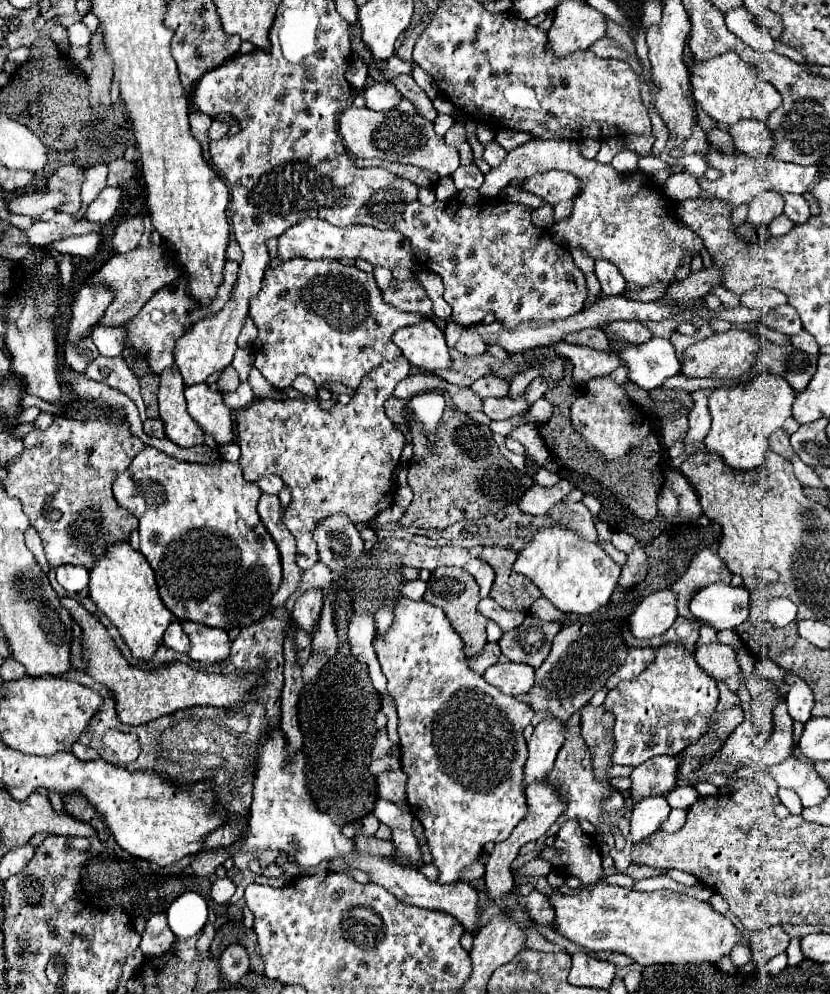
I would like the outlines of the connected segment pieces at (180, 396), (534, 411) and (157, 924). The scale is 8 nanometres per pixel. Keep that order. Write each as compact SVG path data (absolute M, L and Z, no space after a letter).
M176 366L166 368L160 374L158 404L164 422L166 436L180 448L192 448L204 444L204 434L196 428L196 422L188 416L184 404L184 382Z
M538 398L538 400L530 406L530 410L528 410L528 418L536 420L536 422L534 422L536 426L538 426L538 424L544 424L550 416L552 416L552 406L548 404L546 398Z
M156 912L154 916L150 916L150 920L146 922L146 928L142 932L142 942L140 942L140 950L144 952L146 958L152 956L160 956L162 952L166 952L170 948L170 944L174 942L174 934L168 926L166 914L164 912Z

